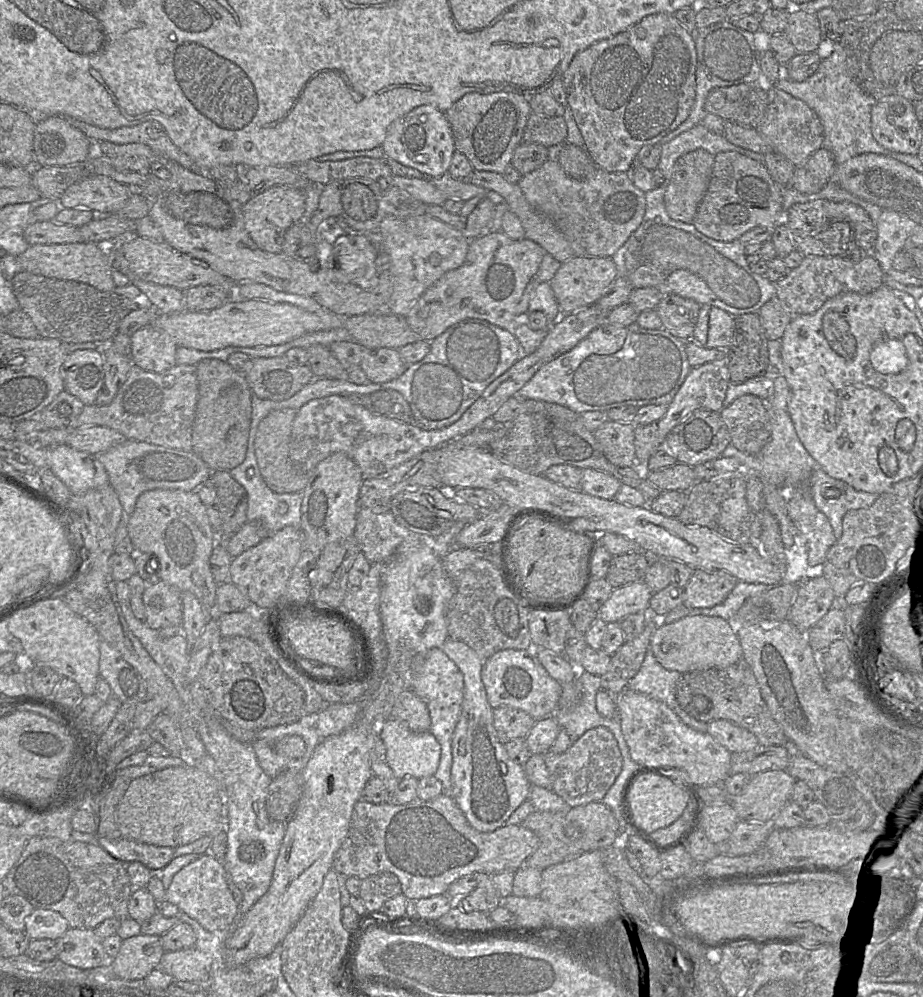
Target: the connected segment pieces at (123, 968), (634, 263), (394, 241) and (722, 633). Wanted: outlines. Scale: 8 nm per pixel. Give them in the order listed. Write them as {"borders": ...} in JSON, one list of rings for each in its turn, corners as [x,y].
{"borders":[[[[139,934],[124,939],[118,954],[109,962],[114,973],[119,978],[124,980],[143,980],[158,966],[164,952],[160,936]]],[[[666,180],[659,187],[655,187],[653,190],[645,192],[646,210],[642,222],[638,226],[638,228],[630,235],[626,242],[611,257],[616,265],[618,277],[627,279],[633,289],[655,287],[664,295],[677,294],[684,298],[692,299],[701,305],[713,305],[727,311],[734,317],[746,313],[758,312],[766,302],[775,297],[775,283],[771,282],[766,276],[761,276],[753,272],[746,259],[746,255],[744,252],[745,245],[738,240],[734,240],[731,242],[714,240],[699,232],[692,223],[685,223],[672,219],[668,215],[664,204],[664,195],[668,184],[669,181]]],[[[428,214],[407,218],[387,216],[377,230],[380,230],[384,249],[390,257],[392,294],[388,305],[393,314],[403,317],[435,281],[463,264],[470,242],[459,229]]],[[[688,615],[685,616],[677,621],[674,621],[672,623],[668,624],[660,624],[660,618],[659,618],[659,623],[658,627],[655,629],[653,634],[651,635],[650,638],[650,643],[649,647],[651,648],[656,660],[667,670],[675,670],[680,673],[686,673],[690,671],[695,671],[695,670],[706,670],[706,669],[724,669],[727,668],[735,663],[737,663],[739,660],[743,658],[743,650],[740,644],[740,641],[738,639],[737,633],[736,633],[736,627],[732,622],[729,622],[727,620],[724,620],[720,617],[715,617],[715,616],[704,616],[704,615]]]]}

